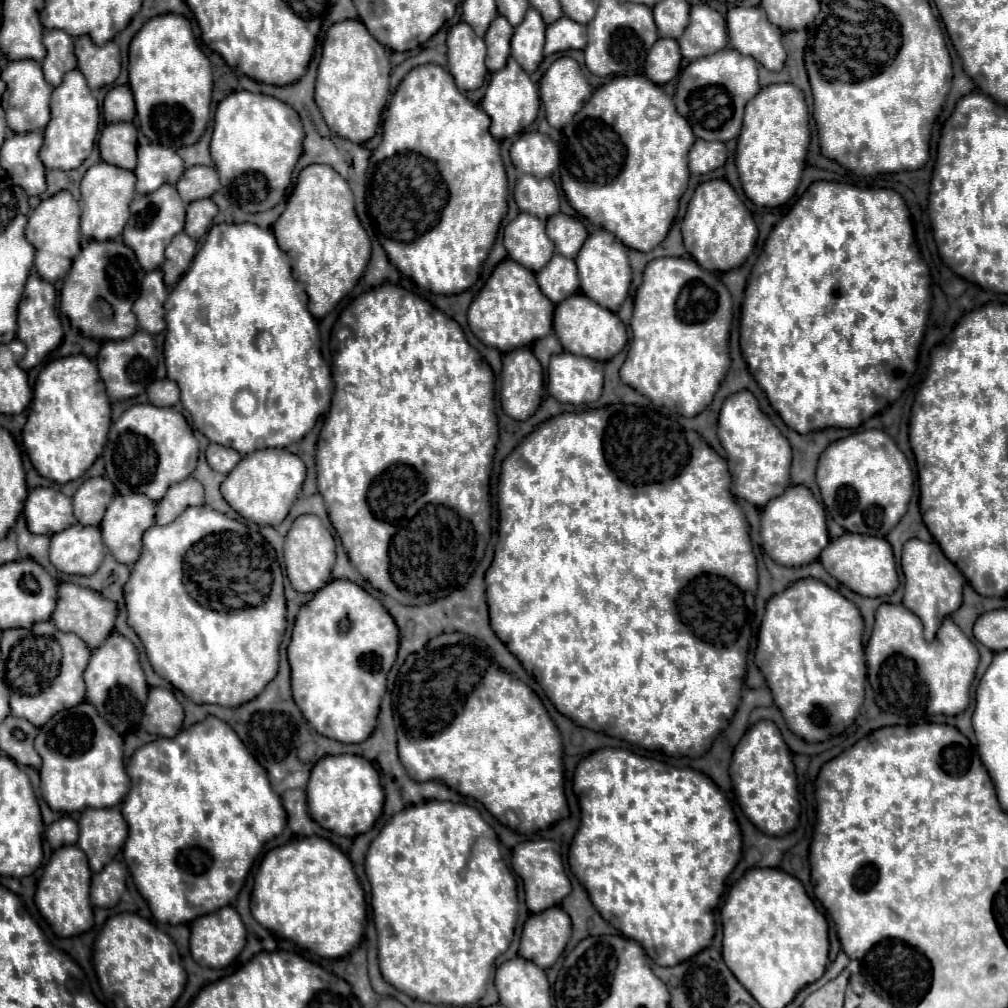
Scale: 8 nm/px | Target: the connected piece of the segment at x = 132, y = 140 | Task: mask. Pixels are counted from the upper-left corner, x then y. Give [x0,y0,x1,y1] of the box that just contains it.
[98,122,136,170]

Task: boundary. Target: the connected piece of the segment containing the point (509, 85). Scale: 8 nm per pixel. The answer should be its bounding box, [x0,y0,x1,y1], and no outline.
[480,56,540,140]

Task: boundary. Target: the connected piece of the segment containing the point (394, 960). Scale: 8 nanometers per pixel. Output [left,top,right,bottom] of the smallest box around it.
[366,800,518,1006]

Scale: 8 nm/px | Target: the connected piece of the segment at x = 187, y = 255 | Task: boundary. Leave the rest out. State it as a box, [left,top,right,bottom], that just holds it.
[162,232,196,286]

